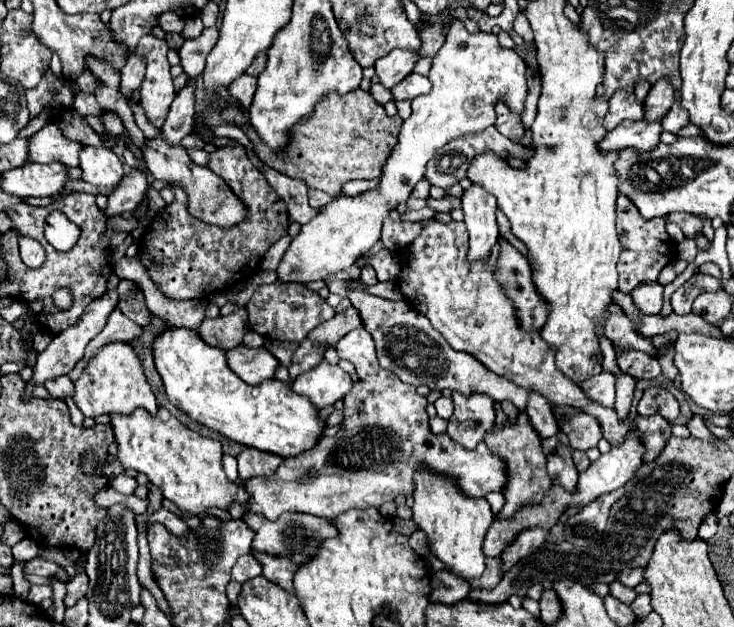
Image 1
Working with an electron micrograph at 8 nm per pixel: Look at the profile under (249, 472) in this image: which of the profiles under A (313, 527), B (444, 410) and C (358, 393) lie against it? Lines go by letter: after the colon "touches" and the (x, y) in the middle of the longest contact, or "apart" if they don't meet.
A: apart
B: apart
C: touches (265, 476)

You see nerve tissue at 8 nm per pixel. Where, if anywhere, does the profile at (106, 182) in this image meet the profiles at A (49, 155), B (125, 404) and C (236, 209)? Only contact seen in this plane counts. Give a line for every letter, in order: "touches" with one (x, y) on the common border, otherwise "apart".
A: touches (79, 154)
B: apart
C: apart

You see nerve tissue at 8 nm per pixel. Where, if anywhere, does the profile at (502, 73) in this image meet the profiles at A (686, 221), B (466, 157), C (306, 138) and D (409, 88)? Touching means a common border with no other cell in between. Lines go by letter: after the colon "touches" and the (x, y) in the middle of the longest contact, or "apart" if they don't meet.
A: apart
B: touches (452, 141)
C: touches (391, 148)
D: touches (424, 93)

